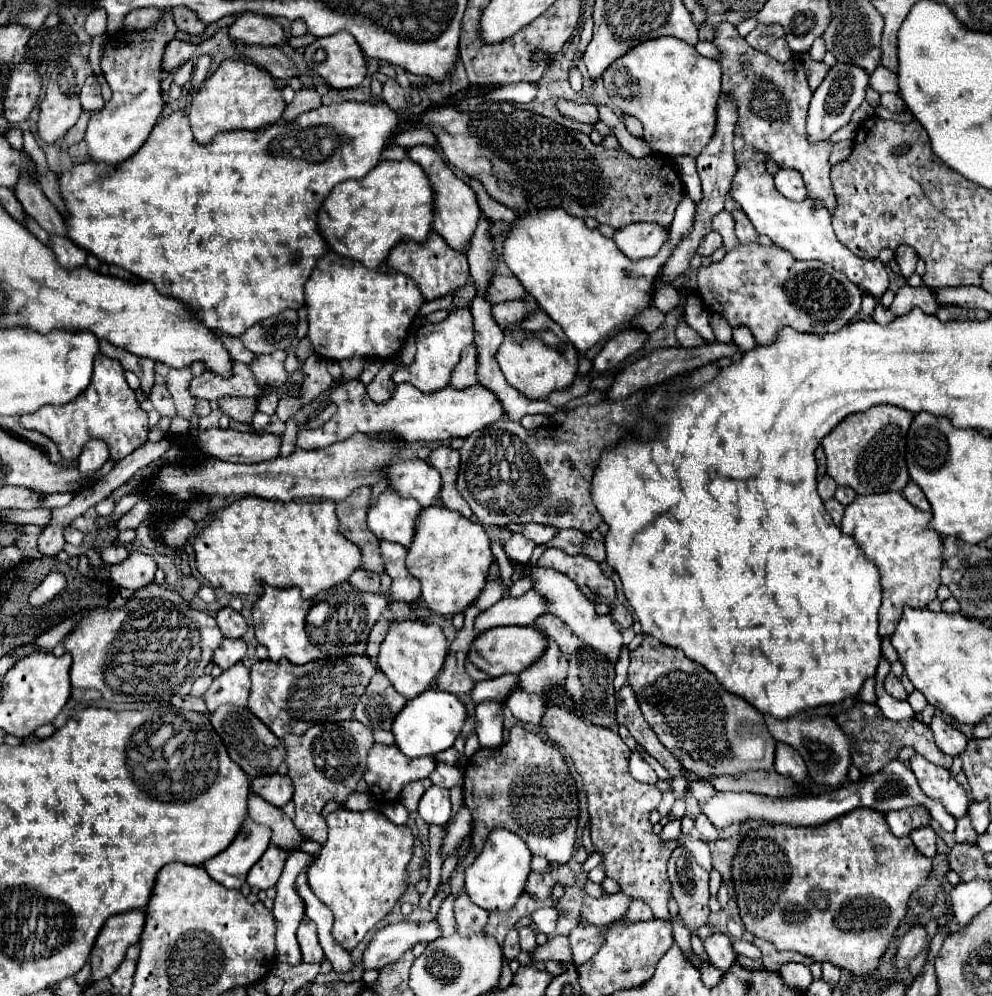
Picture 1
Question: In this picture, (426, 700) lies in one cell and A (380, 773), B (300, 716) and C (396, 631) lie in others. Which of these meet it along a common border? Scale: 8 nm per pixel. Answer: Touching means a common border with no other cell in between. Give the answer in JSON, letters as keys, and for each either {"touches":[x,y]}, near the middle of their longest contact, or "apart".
{"A":{"touches":[411,757]},"B":"apart","C":{"touches":[419,695]}}

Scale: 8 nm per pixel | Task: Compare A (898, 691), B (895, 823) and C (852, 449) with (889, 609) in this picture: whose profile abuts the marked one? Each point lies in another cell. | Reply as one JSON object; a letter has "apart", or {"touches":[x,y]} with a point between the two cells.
{"A":"apart","B":"apart","C":{"touches":[880,492]}}

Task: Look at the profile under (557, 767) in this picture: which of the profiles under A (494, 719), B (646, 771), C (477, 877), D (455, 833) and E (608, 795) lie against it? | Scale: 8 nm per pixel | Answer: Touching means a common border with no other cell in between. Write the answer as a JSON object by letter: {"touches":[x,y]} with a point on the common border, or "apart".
{"A":{"touches":[493,747]},"B":"apart","C":{"touches":[508,831]},"D":{"touches":[471,815]},"E":{"touches":[553,742]}}

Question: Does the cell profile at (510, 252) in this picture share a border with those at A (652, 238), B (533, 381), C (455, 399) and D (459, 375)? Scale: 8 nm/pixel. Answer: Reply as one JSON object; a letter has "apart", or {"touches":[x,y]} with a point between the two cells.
{"A":{"touches":[643,257]},"B":{"touches":[560,327]},"C":"apart","D":"apart"}

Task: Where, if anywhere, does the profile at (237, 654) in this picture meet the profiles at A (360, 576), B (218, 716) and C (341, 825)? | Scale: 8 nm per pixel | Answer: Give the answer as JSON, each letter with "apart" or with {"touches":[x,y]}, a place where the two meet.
{"A":"apart","B":"apart","C":"apart"}

